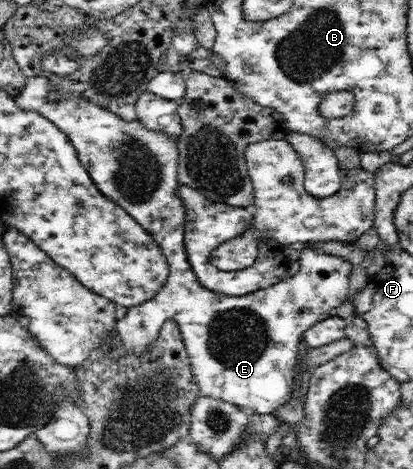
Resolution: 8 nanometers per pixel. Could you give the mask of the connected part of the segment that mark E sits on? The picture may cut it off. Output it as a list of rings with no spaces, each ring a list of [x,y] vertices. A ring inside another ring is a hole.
[[[47,75],[28,78],[16,97],[16,104],[21,109],[41,113],[69,137],[69,141],[77,149],[79,161],[97,188],[124,208],[155,239],[169,263],[170,273],[163,288],[151,300],[129,307],[124,318],[116,322],[115,329],[121,337],[121,343],[125,345],[125,351],[135,356],[142,355],[157,338],[163,323],[173,320],[179,325],[201,396],[224,400],[240,408],[246,407],[256,415],[273,414],[277,408],[291,400],[293,385],[301,371],[302,349],[299,349],[299,343],[305,330],[309,330],[317,322],[337,316],[337,308],[347,300],[349,274],[353,264],[342,256],[325,253],[323,249],[300,247],[299,271],[268,289],[259,289],[243,296],[229,296],[203,287],[197,280],[185,251],[185,203],[177,195],[177,188],[181,185],[177,180],[178,139],[161,131],[149,130],[138,120],[121,119],[121,115],[91,104],[81,96],[71,96],[67,100],[61,98],[57,102],[49,101],[48,95],[51,92]]]

